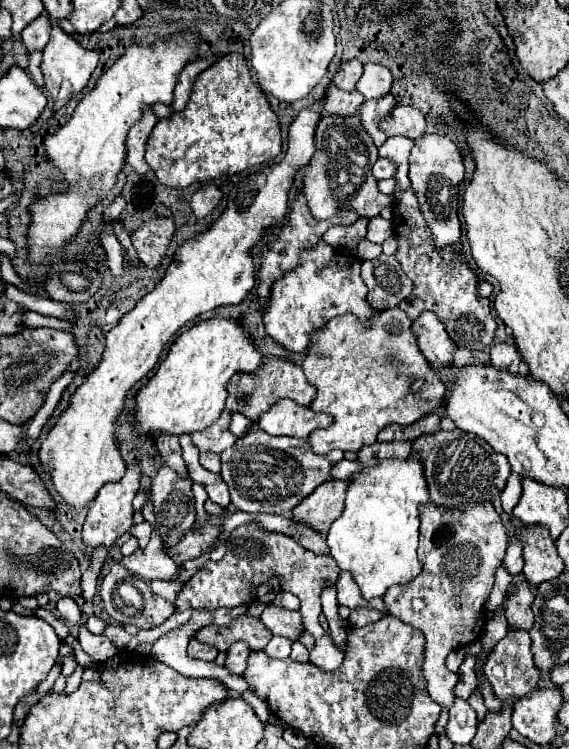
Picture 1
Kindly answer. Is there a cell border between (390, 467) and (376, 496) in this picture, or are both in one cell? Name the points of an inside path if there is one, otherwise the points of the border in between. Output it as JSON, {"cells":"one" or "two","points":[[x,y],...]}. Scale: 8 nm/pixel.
{"cells":"one","points":[[383,482]]}

